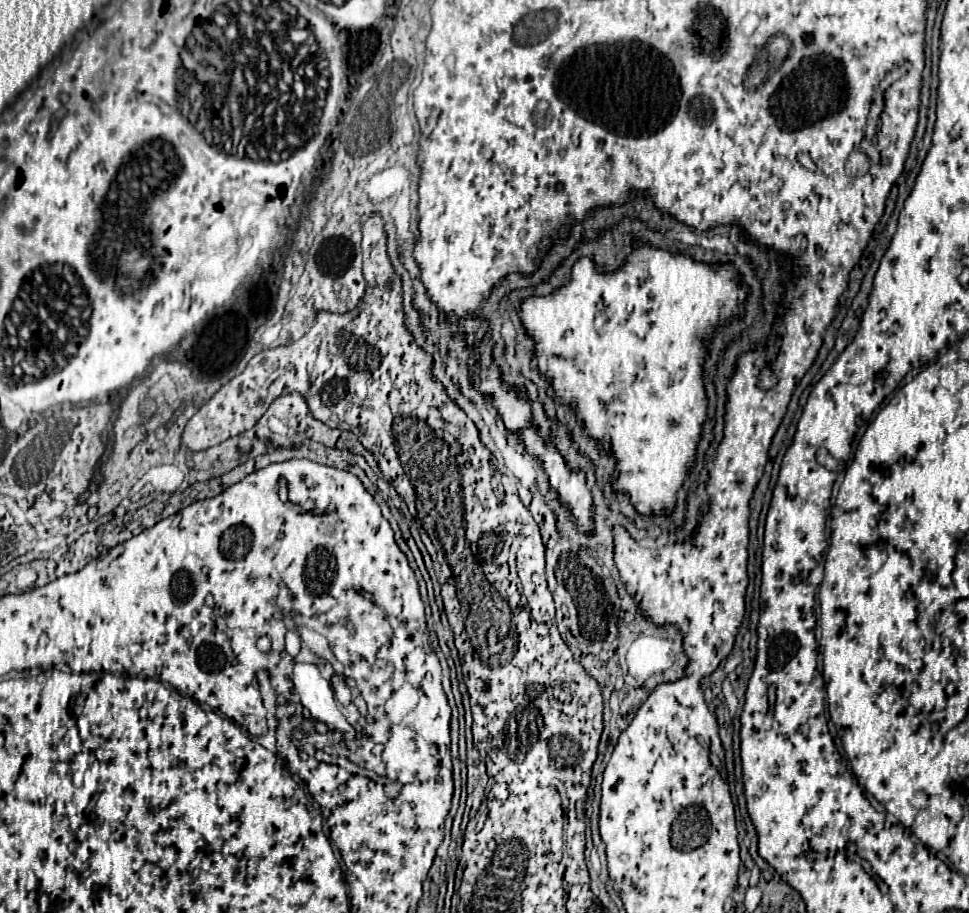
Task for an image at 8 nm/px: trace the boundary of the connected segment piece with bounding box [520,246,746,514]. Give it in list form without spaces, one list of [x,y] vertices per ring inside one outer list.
[[[636,246],[636,250],[630,254],[628,264],[618,270],[616,274],[596,274],[592,262],[588,258],[582,258],[574,264],[572,268],[572,280],[568,286],[560,288],[556,294],[546,296],[546,298],[530,298],[528,302],[522,304],[520,318],[524,328],[528,330],[530,336],[538,340],[538,354],[534,358],[534,366],[542,370],[552,382],[552,388],[556,392],[556,398],[566,404],[576,404],[578,416],[582,418],[586,430],[590,436],[600,440],[602,444],[610,444],[616,460],[618,460],[618,470],[620,476],[614,482],[614,486],[626,494],[630,494],[632,504],[640,514],[650,514],[650,512],[670,512],[676,504],[676,490],[682,486],[686,480],[686,472],[692,466],[694,460],[694,450],[696,450],[696,438],[700,436],[702,424],[706,420],[706,394],[702,386],[702,358],[704,358],[704,348],[702,348],[702,338],[710,336],[714,326],[730,318],[732,314],[742,314],[742,300],[746,296],[746,290],[736,284],[736,272],[732,266],[708,266],[694,262],[688,256],[674,256],[664,250],[648,248],[648,246]]]

